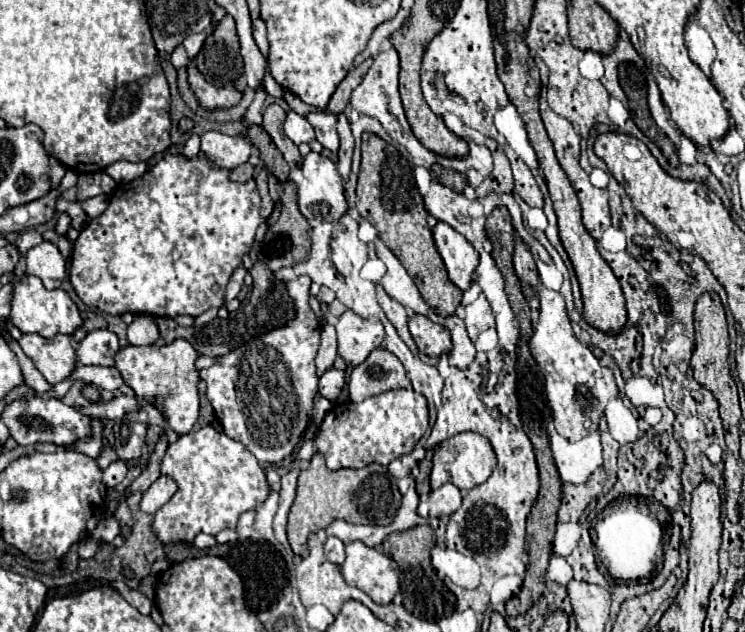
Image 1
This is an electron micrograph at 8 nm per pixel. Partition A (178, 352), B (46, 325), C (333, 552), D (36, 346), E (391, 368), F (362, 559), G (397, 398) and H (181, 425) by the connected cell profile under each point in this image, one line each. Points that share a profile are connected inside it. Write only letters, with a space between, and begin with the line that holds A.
A H
B
C
D
E
F
G

